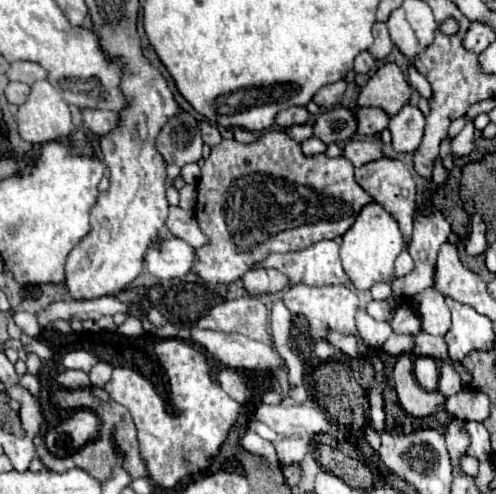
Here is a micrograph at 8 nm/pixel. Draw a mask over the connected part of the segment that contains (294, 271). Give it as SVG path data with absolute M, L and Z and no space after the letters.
M332 240L316 242L298 252L268 254L262 262L252 266L252 270L258 268L276 268L284 272L292 284L336 286L350 282L338 258L338 244Z

